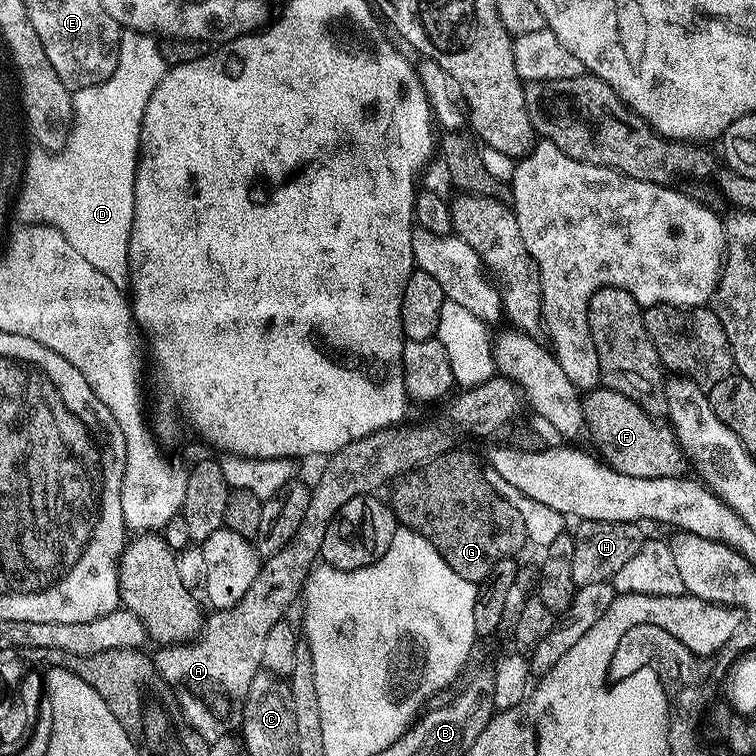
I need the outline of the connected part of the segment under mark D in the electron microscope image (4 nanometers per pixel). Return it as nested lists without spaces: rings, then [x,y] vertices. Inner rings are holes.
[[[132,34],[121,35],[120,45],[117,50],[117,68],[110,78],[106,78],[100,85],[86,86],[85,89],[78,89],[72,92],[74,123],[72,125],[72,133],[68,136],[68,143],[55,153],[56,158],[54,160],[51,160],[48,157],[51,155],[48,154],[40,154],[44,156],[29,155],[27,157],[22,187],[14,200],[14,212],[21,216],[21,221],[24,224],[48,224],[51,228],[58,229],[66,238],[66,242],[70,242],[70,246],[74,246],[74,250],[78,250],[78,254],[82,254],[82,258],[86,258],[86,262],[90,262],[90,266],[94,266],[94,270],[99,270],[101,274],[106,274],[106,278],[110,278],[110,282],[114,282],[114,286],[122,289],[127,289],[130,284],[128,255],[130,254],[130,234],[134,226],[134,178],[136,177],[136,164],[140,161],[142,118],[146,114],[146,102],[150,102],[150,94],[154,94],[154,86],[158,86],[158,82],[163,78],[166,71],[166,65],[159,50],[155,47],[148,48],[146,41],[136,41],[134,37],[136,36]]]

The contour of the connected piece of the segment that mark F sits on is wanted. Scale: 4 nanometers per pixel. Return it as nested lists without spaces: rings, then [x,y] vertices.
[[[597,386],[583,397],[583,401],[587,433],[591,433],[600,446],[608,468],[630,478],[674,478],[689,471],[689,457],[675,431],[667,423],[657,422],[648,416],[646,410],[630,402],[626,394]]]

